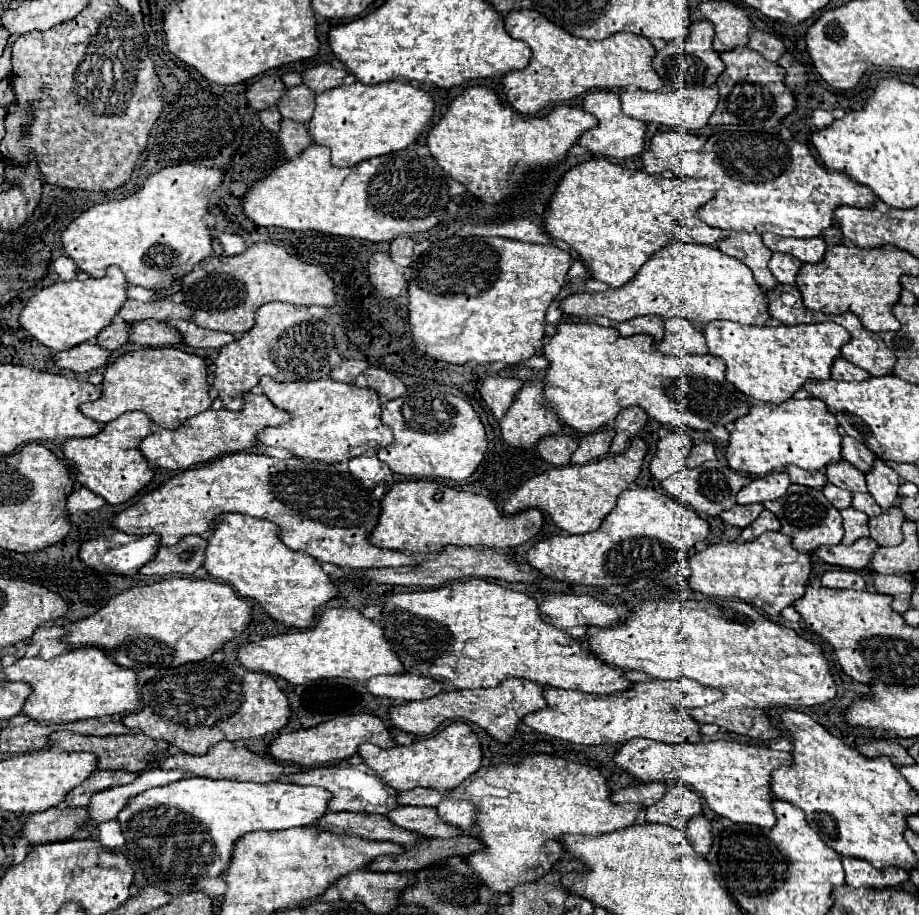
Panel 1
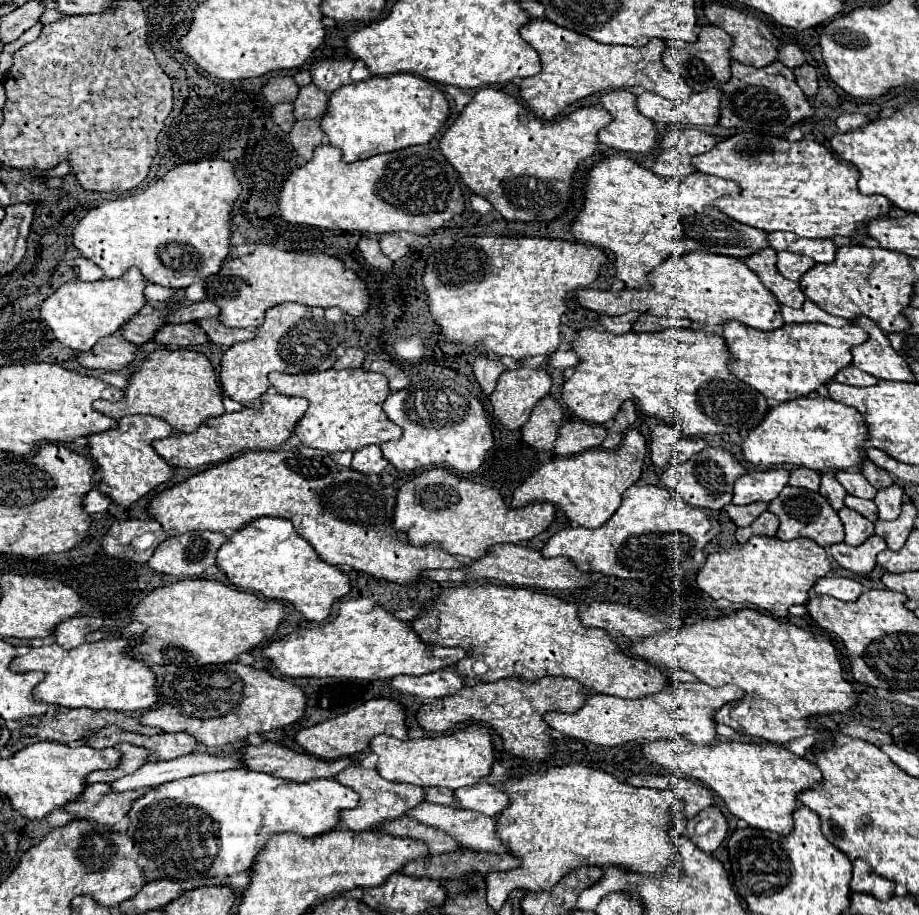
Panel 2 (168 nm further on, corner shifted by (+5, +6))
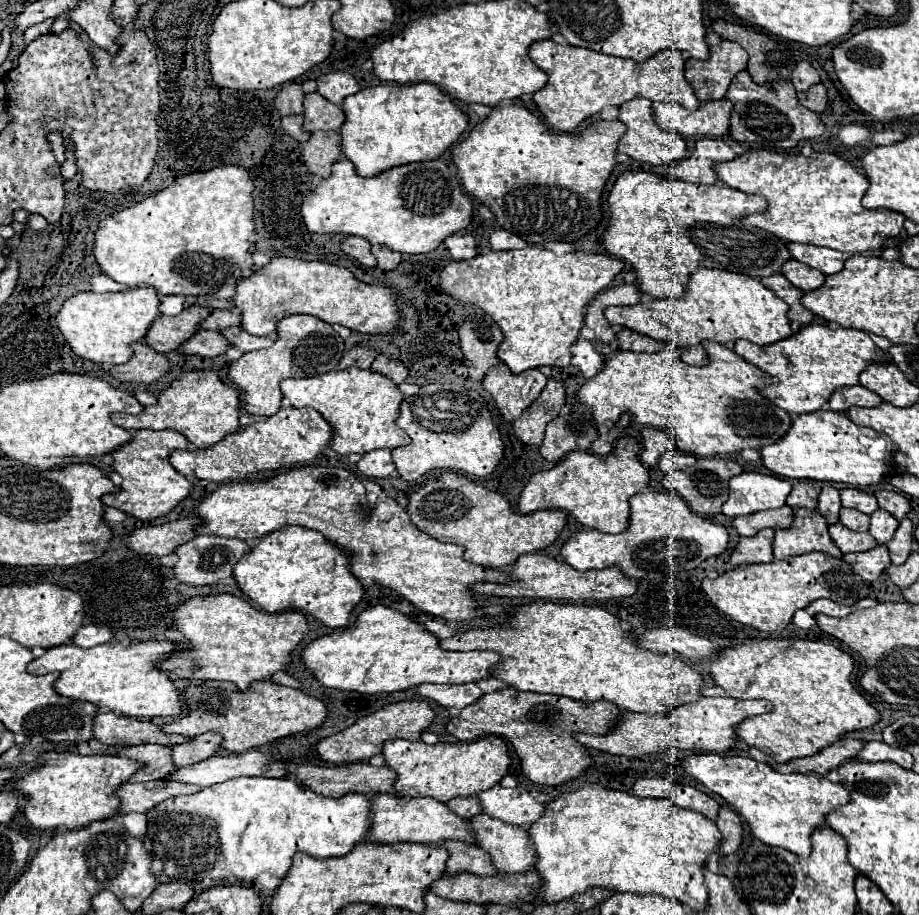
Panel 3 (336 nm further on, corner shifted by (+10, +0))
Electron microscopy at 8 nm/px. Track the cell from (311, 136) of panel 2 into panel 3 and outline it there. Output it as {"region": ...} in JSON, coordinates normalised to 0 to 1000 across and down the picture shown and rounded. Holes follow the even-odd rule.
{"region":[[[339,144],[337,155],[326,157],[326,168],[333,179],[333,184],[348,192],[355,195],[359,190],[361,177],[372,173],[370,164],[370,146],[368,144]]]}

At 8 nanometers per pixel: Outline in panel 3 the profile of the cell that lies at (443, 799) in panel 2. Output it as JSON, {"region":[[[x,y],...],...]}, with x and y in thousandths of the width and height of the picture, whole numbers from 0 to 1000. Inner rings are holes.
{"region":[[[516,870],[509,872],[492,872],[492,877],[483,877],[494,890],[498,890],[501,894],[514,894],[518,890],[522,890],[522,879]]]}

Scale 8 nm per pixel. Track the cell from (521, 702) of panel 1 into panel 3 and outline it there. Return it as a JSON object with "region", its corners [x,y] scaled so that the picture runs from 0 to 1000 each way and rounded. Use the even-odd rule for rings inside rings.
{"region":[[[559,752],[540,754],[522,761],[522,767],[507,772],[501,780],[492,783],[485,791],[485,800],[498,809],[516,809],[527,802],[553,807],[555,815],[566,828],[568,844],[583,857],[612,857],[642,837],[642,826],[633,822],[625,809],[625,800],[659,802],[670,789],[670,780],[677,776],[662,767],[631,767],[616,761],[564,756]]]}

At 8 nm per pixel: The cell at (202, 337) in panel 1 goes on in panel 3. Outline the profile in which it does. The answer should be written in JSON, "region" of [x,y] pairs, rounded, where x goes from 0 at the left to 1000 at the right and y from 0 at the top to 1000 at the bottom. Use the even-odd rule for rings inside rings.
{"region":[[[250,356],[248,361],[239,361],[239,365],[244,365],[244,369],[255,378],[259,380],[261,385],[272,385],[272,383],[285,383],[285,380],[292,380],[296,378],[296,374],[300,372],[300,367],[274,367],[266,361],[261,361],[259,356]]]}

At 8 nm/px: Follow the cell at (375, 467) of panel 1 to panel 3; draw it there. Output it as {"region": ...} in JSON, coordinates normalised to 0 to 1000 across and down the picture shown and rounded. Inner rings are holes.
{"region":[[[405,492],[390,503],[387,514],[398,522],[420,522],[431,514],[431,509],[427,507],[424,492]]]}

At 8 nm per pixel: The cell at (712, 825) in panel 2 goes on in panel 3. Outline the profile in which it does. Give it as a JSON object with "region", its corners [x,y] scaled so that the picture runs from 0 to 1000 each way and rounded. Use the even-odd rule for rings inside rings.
{"region":[[[783,883],[781,894],[779,894],[779,903],[786,911],[783,925],[781,925],[781,933],[790,936],[797,933],[805,920],[807,920],[807,898],[805,892],[801,887],[797,887],[794,883]]]}

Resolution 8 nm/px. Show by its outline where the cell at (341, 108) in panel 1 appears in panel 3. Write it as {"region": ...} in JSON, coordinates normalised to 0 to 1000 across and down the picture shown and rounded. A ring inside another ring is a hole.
{"region":[[[411,92],[396,96],[372,111],[372,120],[376,125],[374,138],[370,140],[372,149],[372,168],[385,179],[387,190],[392,192],[407,192],[427,181],[435,181],[442,177],[459,177],[477,173],[483,164],[487,164],[498,149],[509,138],[509,127],[490,109],[472,92]]]}

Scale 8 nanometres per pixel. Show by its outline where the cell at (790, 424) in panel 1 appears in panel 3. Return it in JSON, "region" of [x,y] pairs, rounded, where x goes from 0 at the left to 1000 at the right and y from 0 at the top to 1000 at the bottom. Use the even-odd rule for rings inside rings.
{"region":[[[888,448],[862,457],[860,470],[842,485],[827,492],[831,509],[855,522],[916,527],[929,533],[953,531],[971,514],[971,483],[947,468],[929,463],[921,452],[908,448]]]}

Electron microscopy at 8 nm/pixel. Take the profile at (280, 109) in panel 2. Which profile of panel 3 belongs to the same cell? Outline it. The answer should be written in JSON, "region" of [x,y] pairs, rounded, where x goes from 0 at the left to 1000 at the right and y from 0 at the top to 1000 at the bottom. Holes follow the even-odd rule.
{"region":[[[322,125],[322,127],[309,127],[307,129],[307,142],[313,146],[313,149],[318,149],[320,153],[324,153],[324,155],[333,155],[335,153],[335,149],[337,149],[337,144],[333,144],[331,140],[329,140],[329,125]]]}

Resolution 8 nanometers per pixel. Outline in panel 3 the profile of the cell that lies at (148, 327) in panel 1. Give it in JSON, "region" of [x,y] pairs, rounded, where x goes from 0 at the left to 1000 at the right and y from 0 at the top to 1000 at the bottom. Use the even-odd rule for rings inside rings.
{"region":[[[215,361],[200,378],[196,380],[200,387],[215,387],[215,389],[237,389],[244,387],[250,380],[250,376],[244,372],[239,363],[226,363],[226,361]]]}

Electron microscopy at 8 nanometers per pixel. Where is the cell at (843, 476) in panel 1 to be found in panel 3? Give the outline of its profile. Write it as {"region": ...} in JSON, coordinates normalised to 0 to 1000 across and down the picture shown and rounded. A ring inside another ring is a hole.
{"region":[[[916,533],[914,536],[916,542],[916,553],[921,555],[931,555],[940,562],[949,562],[955,555],[955,549],[951,544],[951,540],[942,538],[942,536],[927,536],[927,533]]]}

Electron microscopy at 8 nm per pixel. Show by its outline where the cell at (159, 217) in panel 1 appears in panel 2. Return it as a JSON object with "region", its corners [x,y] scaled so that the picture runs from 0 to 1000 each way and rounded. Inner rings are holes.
{"region":[[[219,175],[212,179],[197,179],[197,181],[190,181],[188,186],[184,186],[175,197],[171,197],[169,203],[156,208],[153,212],[147,212],[143,216],[132,216],[132,219],[119,219],[119,221],[112,221],[110,225],[101,227],[99,232],[95,232],[95,236],[84,245],[84,249],[79,254],[79,267],[84,273],[88,273],[88,278],[92,282],[101,284],[114,297],[116,304],[132,304],[143,291],[149,291],[156,297],[156,302],[166,310],[175,310],[175,313],[184,313],[184,315],[203,315],[214,306],[223,306],[225,302],[236,299],[240,295],[240,289],[249,282],[249,278],[251,278],[251,232],[254,232],[254,223],[260,216],[262,208],[264,205],[256,192],[256,184],[247,175]]]}

